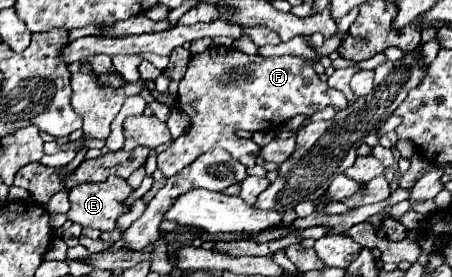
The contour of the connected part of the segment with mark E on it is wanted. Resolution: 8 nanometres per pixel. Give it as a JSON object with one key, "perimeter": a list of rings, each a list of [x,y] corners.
{"perimeter":[[[109,177],[103,183],[77,185],[69,191],[71,209],[67,211],[67,219],[83,227],[111,231],[115,229],[117,217],[127,211],[123,199],[129,197],[131,191],[133,189],[121,177]]]}

